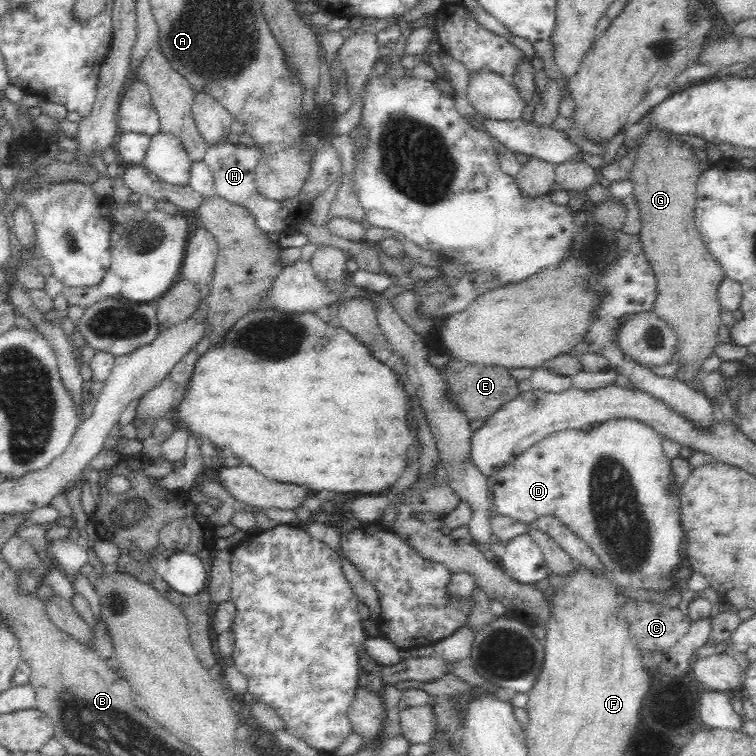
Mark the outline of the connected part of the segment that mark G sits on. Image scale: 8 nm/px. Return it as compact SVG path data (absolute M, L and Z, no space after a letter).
M649 131L637 146L637 160L631 171L634 186L634 198L638 201L641 214L641 231L638 233L644 255L655 274L656 298L651 311L657 314L672 330L675 331L677 343L674 356L670 362L678 367L672 378L693 385L702 380L702 364L714 354L718 346L718 330L722 324L722 305L718 298L718 286L725 278L724 269L707 250L707 246L695 227L696 184L698 182L698 161L686 144L670 144L670 134L666 131Z

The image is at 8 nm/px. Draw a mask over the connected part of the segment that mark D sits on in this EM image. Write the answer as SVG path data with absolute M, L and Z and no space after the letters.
M629 418L610 419L604 421L596 428L591 427L589 432L560 430L542 438L536 446L530 446L524 454L517 455L512 463L504 466L492 479L494 489L492 508L500 516L509 516L523 523L534 523L540 517L556 515L560 521L568 526L576 536L580 537L598 555L599 561L604 565L608 577L624 590L645 588L652 592L667 593L668 589L676 589L672 583L672 570L675 574L685 563L679 559L679 538L681 533L680 496L674 491L675 475L671 473L671 458L663 453L660 435L644 422Z

